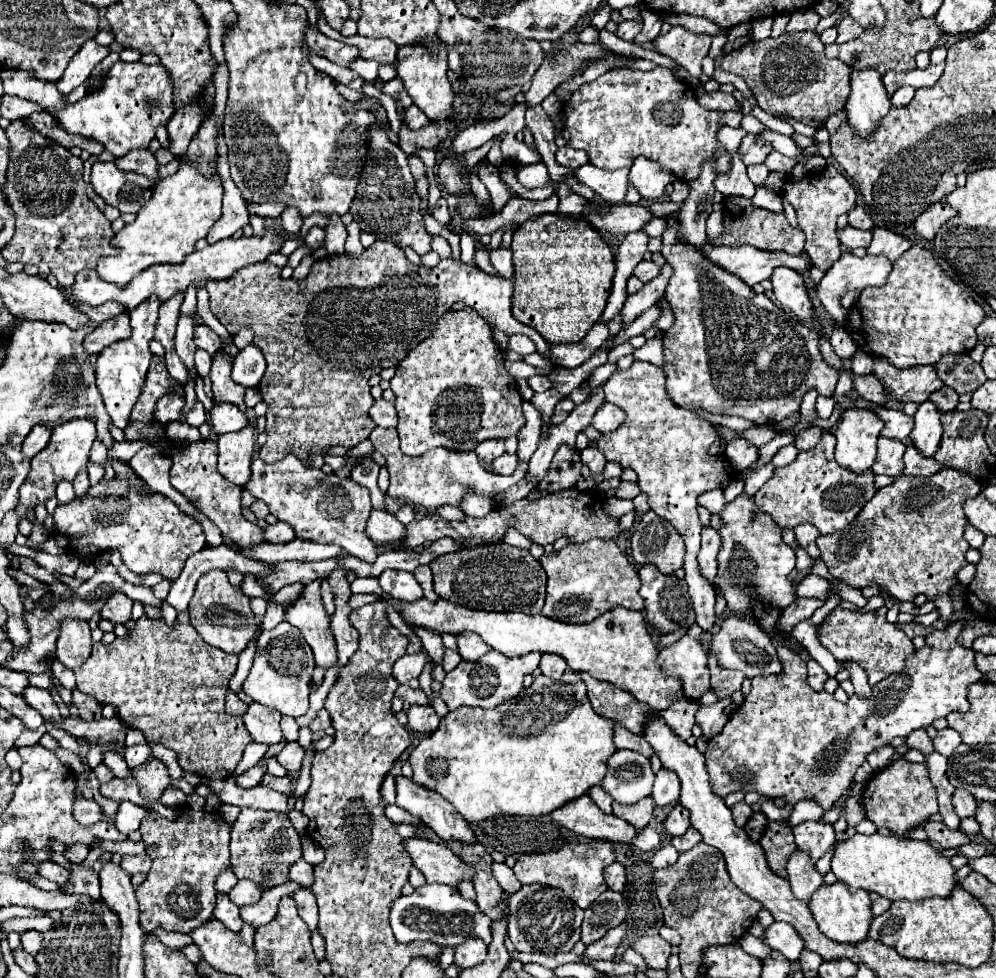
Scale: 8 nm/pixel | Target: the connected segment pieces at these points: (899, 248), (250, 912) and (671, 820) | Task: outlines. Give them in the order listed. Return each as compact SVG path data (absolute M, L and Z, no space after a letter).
M874 228L872 244L868 246L870 256L886 256L890 262L896 262L910 246L912 242L902 238L900 234L888 232L886 228Z
M288 882L288 884L280 884L280 886L274 886L270 890L266 890L262 894L262 898L256 902L256 904L250 904L250 906L242 906L240 908L240 916L246 924L258 928L258 926L264 926L268 924L274 916L276 916L276 908L278 908L278 902L282 896L290 896L294 890L298 890L300 886L296 886L294 882Z
M676 804L666 816L664 828L672 836L682 836L690 828L690 812L682 804Z

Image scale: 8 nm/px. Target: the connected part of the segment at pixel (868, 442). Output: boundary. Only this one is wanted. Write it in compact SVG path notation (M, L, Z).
M850 408L836 424L836 462L850 472L866 472L876 460L882 420L872 410Z

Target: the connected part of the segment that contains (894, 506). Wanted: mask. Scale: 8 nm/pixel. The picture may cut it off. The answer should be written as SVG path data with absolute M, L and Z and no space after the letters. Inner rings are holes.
M942 468L932 476L900 474L890 486L880 488L872 500L866 502L854 522L850 522L840 536L818 536L816 544L820 548L820 558L826 562L832 576L844 580L852 588L876 584L898 600L912 602L918 594L924 594L928 600L936 600L942 594L950 594L950 590L958 584L958 570L968 564L966 552L970 550L970 544L964 540L968 520L962 506L968 498L978 496L980 490L980 482L972 476L962 476L952 468Z

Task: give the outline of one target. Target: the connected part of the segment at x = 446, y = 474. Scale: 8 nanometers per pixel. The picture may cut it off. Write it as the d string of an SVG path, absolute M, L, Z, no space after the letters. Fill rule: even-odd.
M374 428L370 434L374 450L386 458L386 468L390 472L390 486L386 494L392 500L402 500L410 508L438 508L444 504L460 506L466 490L472 490L480 496L496 496L520 482L528 470L528 462L518 462L518 470L512 476L500 476L488 472L482 464L478 464L478 456L474 452L452 452L448 448L434 448L422 456L404 456L398 448L396 430Z

